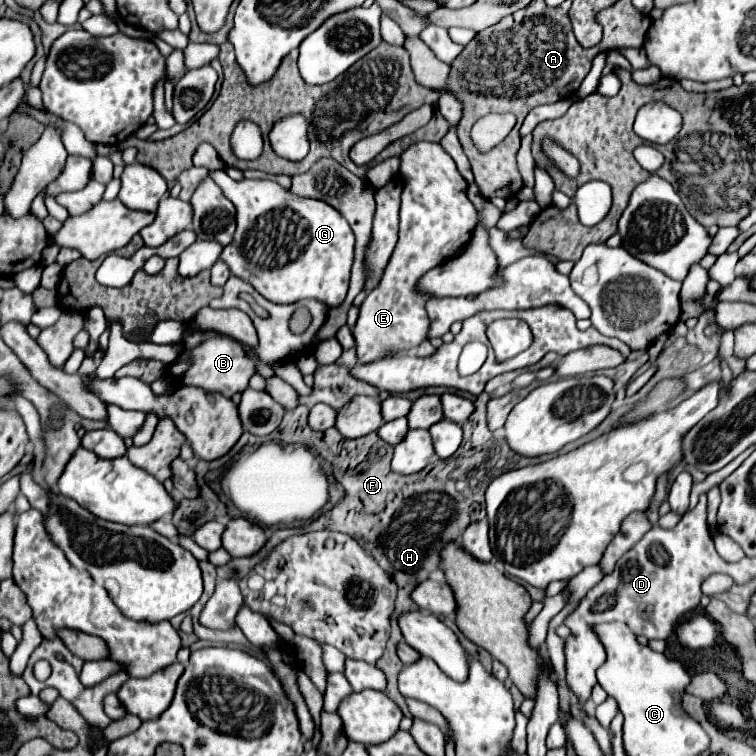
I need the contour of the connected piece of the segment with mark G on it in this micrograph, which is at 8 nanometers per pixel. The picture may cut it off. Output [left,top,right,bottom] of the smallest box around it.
[211,170,355,306]

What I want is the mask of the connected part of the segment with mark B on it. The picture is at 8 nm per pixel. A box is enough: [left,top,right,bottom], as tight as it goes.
[181,336,255,396]

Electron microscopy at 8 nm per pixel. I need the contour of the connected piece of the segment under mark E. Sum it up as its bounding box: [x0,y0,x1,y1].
[353,142,477,364]

